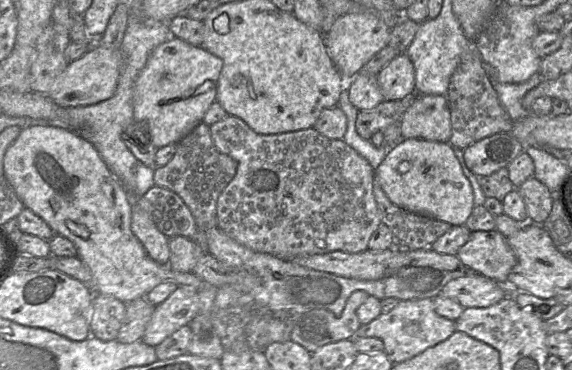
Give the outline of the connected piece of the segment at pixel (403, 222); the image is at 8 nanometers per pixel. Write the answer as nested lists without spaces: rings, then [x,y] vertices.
[[[374,169],[374,198],[380,211],[382,223],[389,227],[394,237],[396,238],[396,241],[400,241],[400,243],[408,246],[410,250],[417,250],[427,247],[431,248],[431,245],[439,237],[441,237],[452,228],[452,225],[447,222],[412,213],[393,204],[386,196],[380,185],[376,182],[375,171],[376,170]]]

